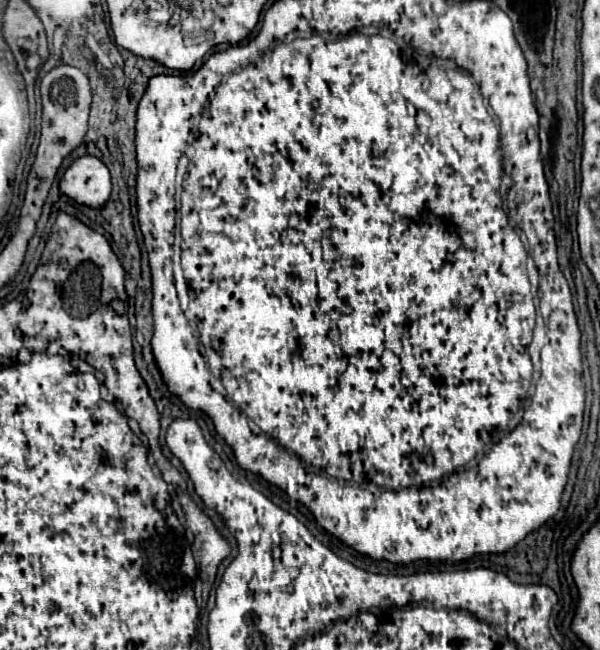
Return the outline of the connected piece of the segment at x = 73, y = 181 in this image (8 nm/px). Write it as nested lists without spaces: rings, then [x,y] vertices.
[[[87,154],[65,170],[59,188],[79,204],[101,208],[111,194],[111,176],[99,158]]]

